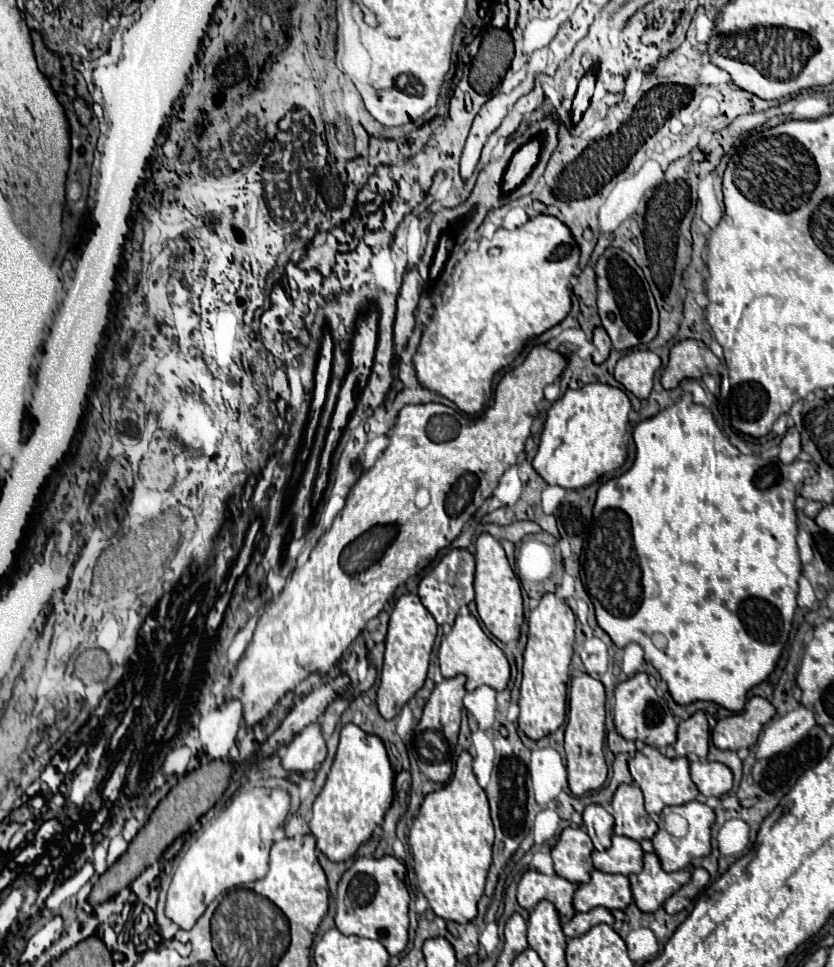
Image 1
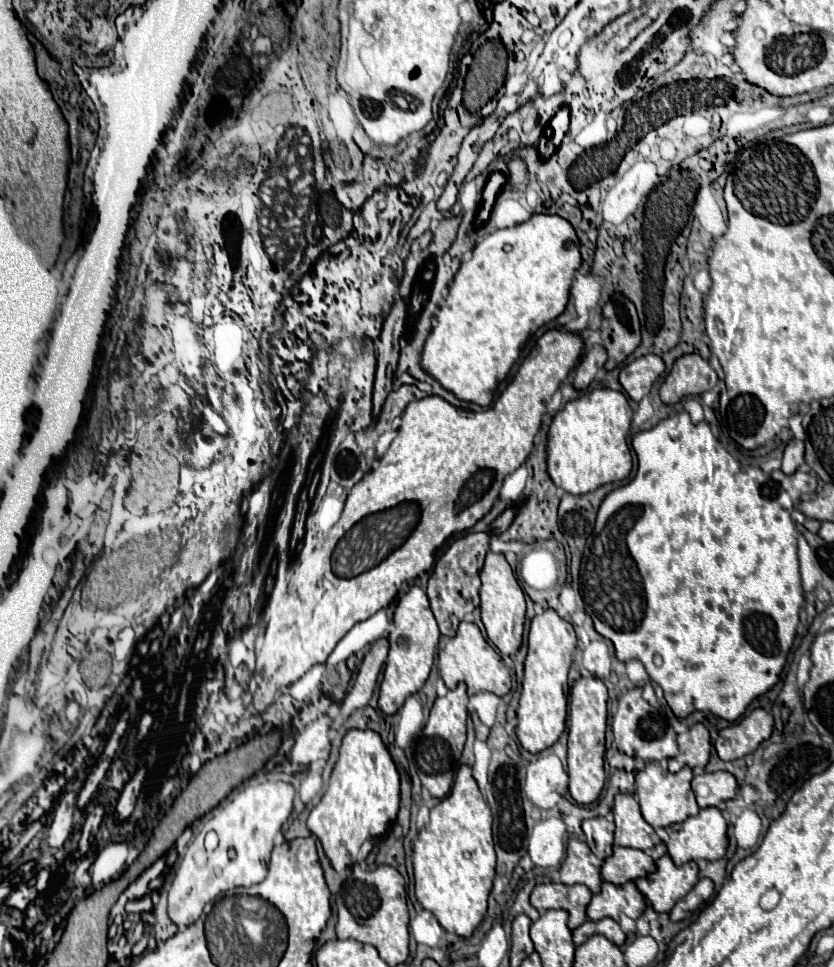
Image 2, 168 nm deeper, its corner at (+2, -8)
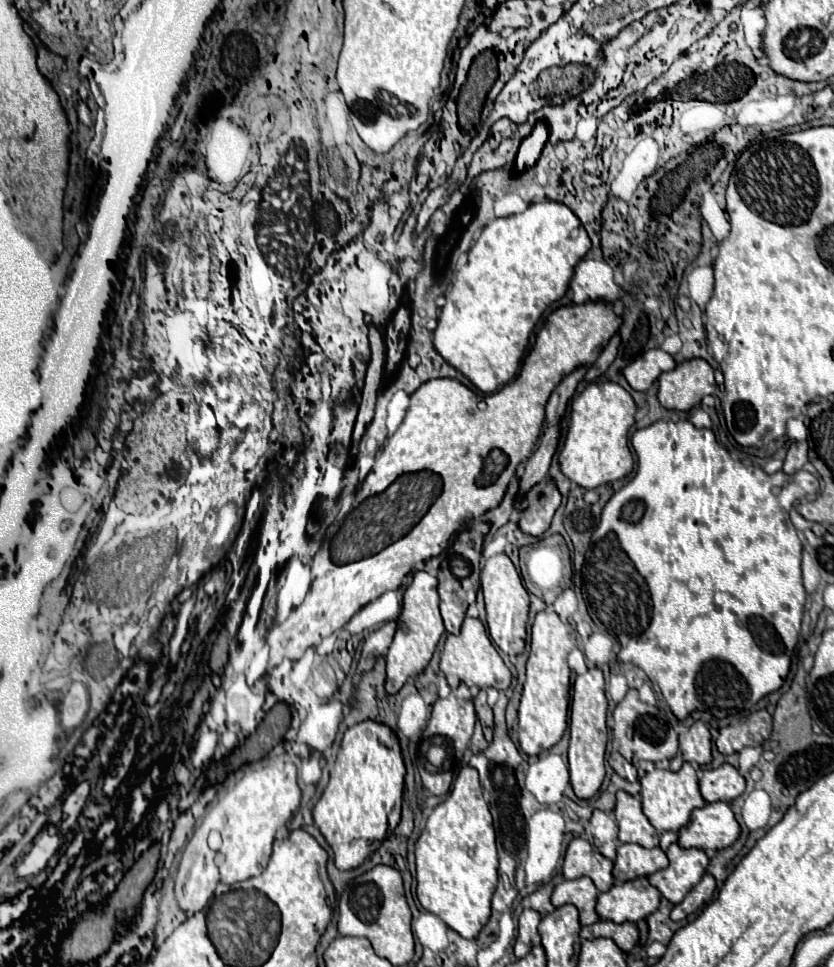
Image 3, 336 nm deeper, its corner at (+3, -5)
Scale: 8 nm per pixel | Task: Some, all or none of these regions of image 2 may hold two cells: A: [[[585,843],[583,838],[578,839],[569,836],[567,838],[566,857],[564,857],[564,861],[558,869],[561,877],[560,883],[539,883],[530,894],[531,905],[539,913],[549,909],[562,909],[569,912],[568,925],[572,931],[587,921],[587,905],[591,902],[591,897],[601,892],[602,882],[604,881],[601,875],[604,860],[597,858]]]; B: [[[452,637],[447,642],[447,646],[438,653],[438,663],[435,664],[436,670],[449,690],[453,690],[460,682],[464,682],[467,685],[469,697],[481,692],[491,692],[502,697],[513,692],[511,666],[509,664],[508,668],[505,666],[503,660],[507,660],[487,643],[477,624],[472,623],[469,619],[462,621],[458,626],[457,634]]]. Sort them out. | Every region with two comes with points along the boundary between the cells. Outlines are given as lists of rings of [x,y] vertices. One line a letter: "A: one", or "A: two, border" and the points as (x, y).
A: two, border (560, 883), (562, 882), (567, 885), (582, 883), (593, 895)
B: one

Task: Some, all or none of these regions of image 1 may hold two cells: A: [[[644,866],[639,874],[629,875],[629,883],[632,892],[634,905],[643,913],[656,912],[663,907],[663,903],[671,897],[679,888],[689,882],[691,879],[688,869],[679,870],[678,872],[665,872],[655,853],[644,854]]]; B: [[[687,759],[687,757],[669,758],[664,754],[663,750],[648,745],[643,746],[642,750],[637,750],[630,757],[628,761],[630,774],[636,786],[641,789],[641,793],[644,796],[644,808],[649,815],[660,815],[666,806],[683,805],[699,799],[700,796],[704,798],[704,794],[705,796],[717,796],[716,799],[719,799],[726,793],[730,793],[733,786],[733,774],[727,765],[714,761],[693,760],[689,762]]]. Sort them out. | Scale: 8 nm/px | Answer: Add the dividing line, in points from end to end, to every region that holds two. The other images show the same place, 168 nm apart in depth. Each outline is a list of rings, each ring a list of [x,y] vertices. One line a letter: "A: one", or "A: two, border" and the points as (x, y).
A: one
B: two, border (690, 762), (689, 777), (700, 795)

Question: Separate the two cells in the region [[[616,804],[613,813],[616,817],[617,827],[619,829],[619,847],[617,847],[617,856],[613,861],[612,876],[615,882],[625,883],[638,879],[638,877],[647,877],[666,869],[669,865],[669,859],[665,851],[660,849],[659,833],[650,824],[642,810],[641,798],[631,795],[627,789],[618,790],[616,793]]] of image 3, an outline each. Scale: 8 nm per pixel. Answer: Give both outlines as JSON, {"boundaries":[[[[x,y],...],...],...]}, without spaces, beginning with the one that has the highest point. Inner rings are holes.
{"boundaries":[[[[627,789],[618,790],[613,813],[619,829],[620,843],[637,843],[652,848],[659,845],[659,833],[650,824],[642,810],[641,798],[631,795]]],[[[620,843],[613,861],[612,876],[615,882],[625,883],[638,877],[648,878],[668,865],[669,859],[660,846],[647,848],[637,843]]]]}

